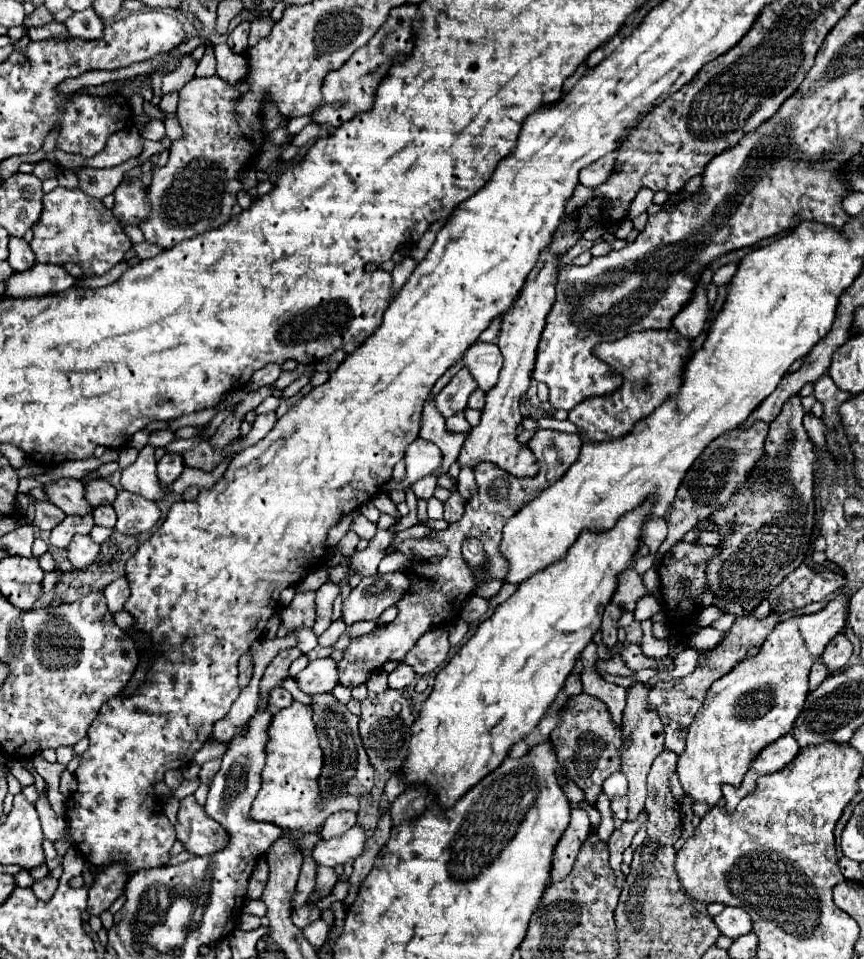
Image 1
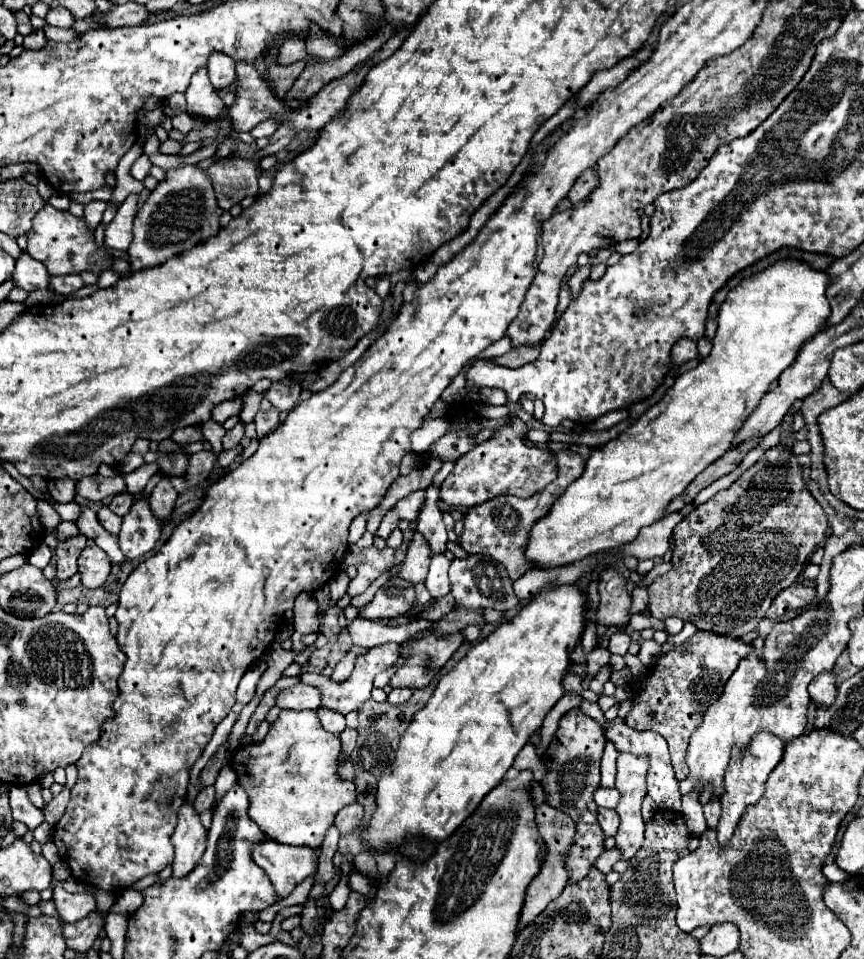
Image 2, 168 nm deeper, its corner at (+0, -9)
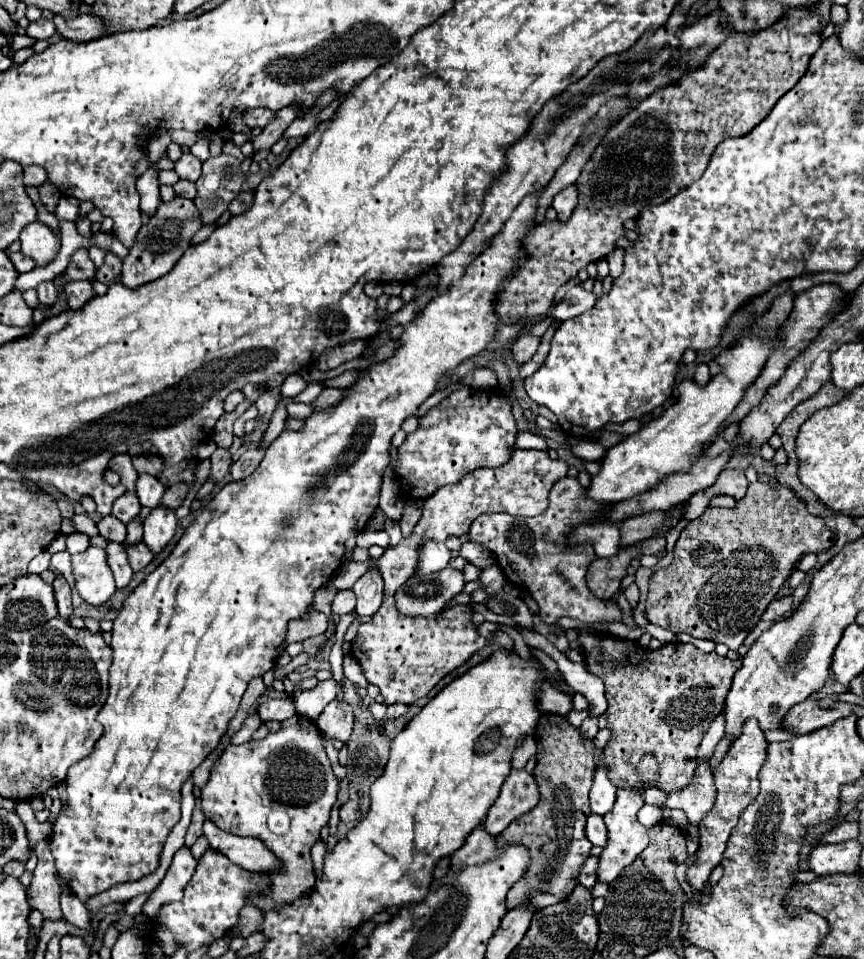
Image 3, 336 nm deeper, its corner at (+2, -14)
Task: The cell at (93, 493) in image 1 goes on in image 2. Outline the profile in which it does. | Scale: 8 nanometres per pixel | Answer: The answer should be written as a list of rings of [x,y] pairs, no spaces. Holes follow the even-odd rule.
[[[119,493],[119,495],[115,495],[115,497],[113,497],[113,501],[111,501],[109,509],[111,509],[115,515],[123,517],[125,513],[129,513],[129,509],[131,509],[131,505],[133,505],[133,503],[135,503],[135,499],[133,499],[129,493]]]

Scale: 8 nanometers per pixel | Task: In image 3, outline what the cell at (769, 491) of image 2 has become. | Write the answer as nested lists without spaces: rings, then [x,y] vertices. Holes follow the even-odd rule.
[[[757,480],[749,484],[747,494],[733,508],[709,506],[699,518],[691,520],[675,542],[675,558],[667,568],[653,572],[647,618],[651,624],[663,626],[675,634],[687,632],[693,638],[723,642],[729,650],[737,650],[753,626],[761,620],[765,608],[775,600],[779,588],[795,572],[799,560],[809,552],[825,552],[835,544],[835,534],[825,526],[823,518],[813,516],[805,502],[787,486]]]

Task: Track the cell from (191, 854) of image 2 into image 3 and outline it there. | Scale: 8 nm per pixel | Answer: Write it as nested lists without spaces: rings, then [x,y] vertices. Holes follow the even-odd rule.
[[[187,846],[179,848],[179,852],[175,852],[175,856],[173,856],[173,862],[171,862],[165,878],[161,880],[161,884],[155,888],[155,892],[151,892],[149,900],[145,902],[143,914],[153,916],[163,904],[181,900],[187,882],[195,874],[195,868],[197,868],[197,860],[193,858],[191,848],[187,848]]]

